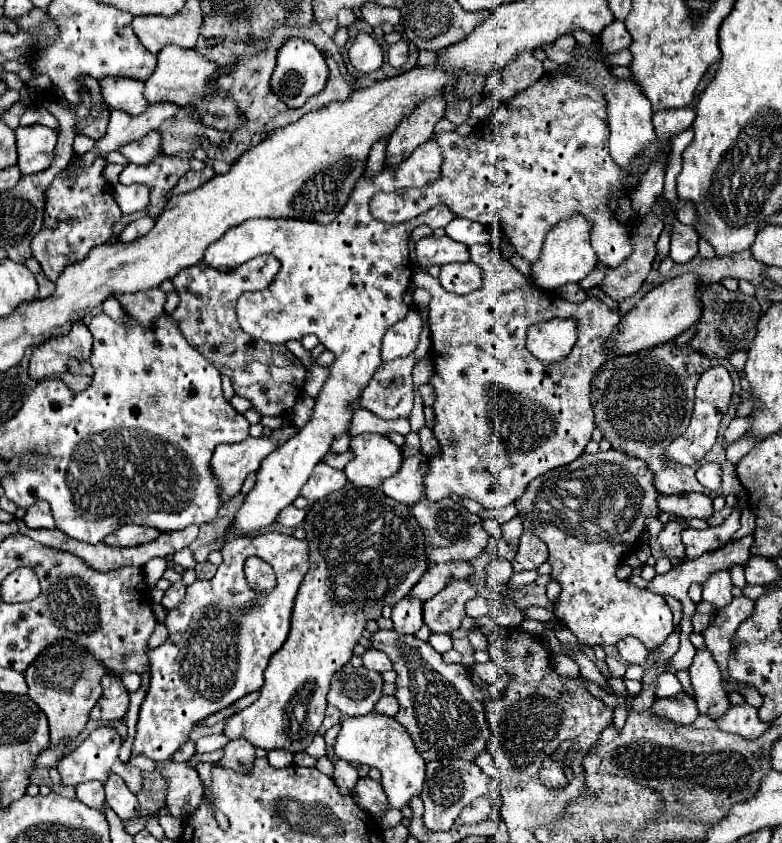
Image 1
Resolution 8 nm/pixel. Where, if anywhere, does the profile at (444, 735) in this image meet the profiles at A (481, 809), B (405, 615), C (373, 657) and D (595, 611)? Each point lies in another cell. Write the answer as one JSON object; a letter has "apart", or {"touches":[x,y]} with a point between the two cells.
{"A":"apart","B":{"touches":[403,633]},"C":{"touches":[386,655]},"D":"apart"}

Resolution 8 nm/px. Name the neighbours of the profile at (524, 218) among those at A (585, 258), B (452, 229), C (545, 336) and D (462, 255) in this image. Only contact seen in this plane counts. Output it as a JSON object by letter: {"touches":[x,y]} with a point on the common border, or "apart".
{"A":{"touches":[566,218]},"B":{"touches":[469,219]},"C":"apart","D":"apart"}

